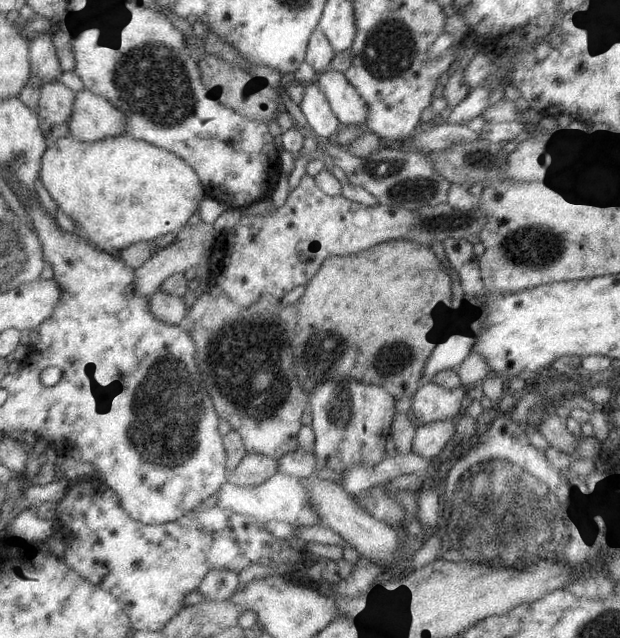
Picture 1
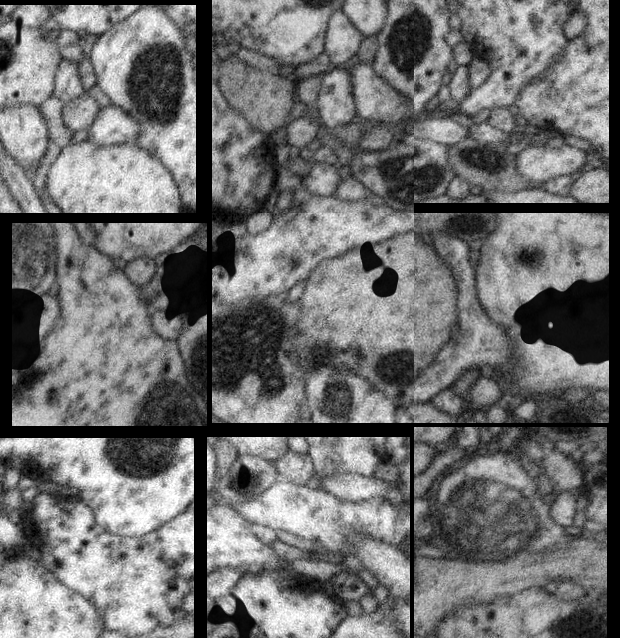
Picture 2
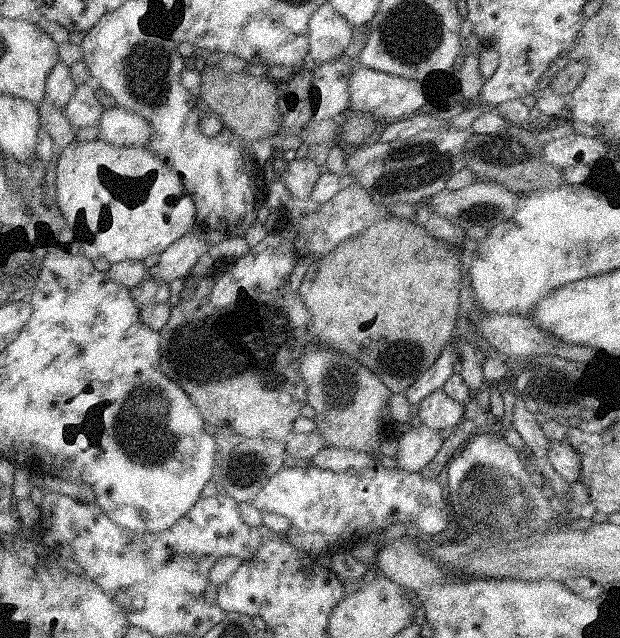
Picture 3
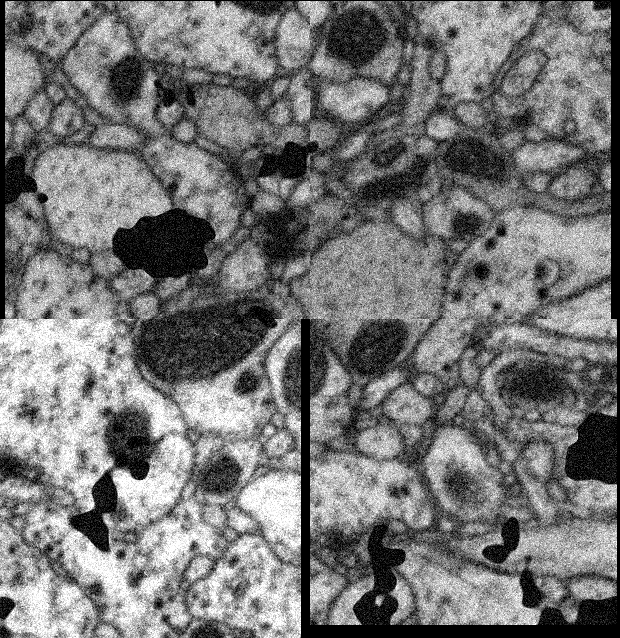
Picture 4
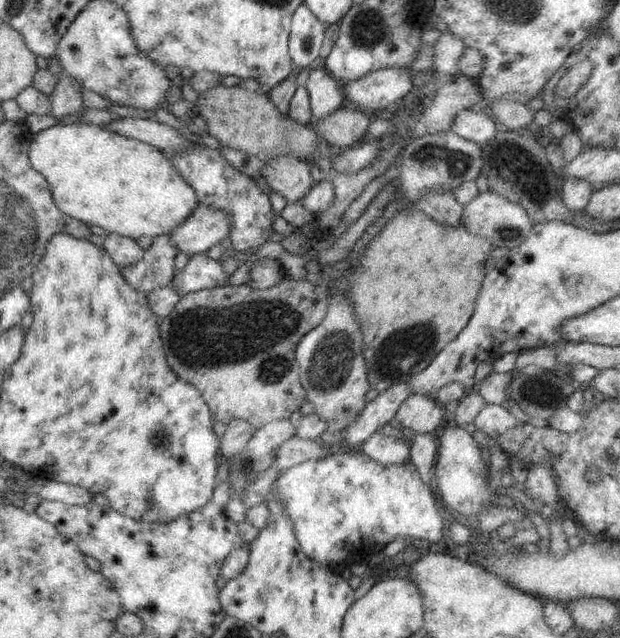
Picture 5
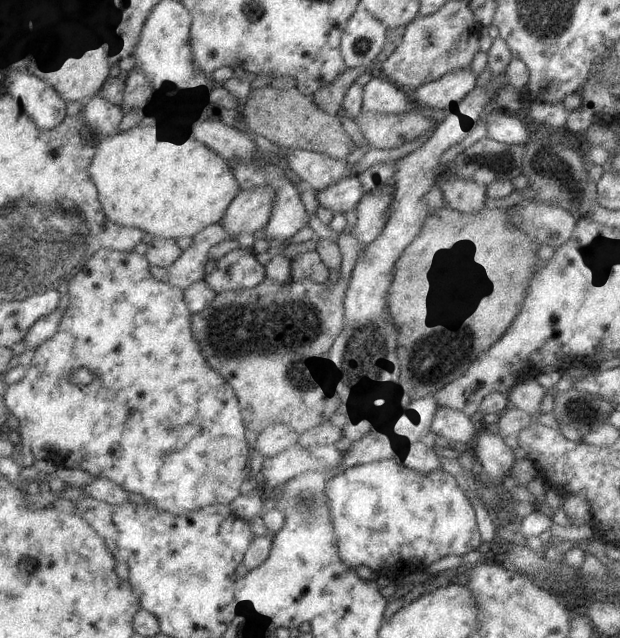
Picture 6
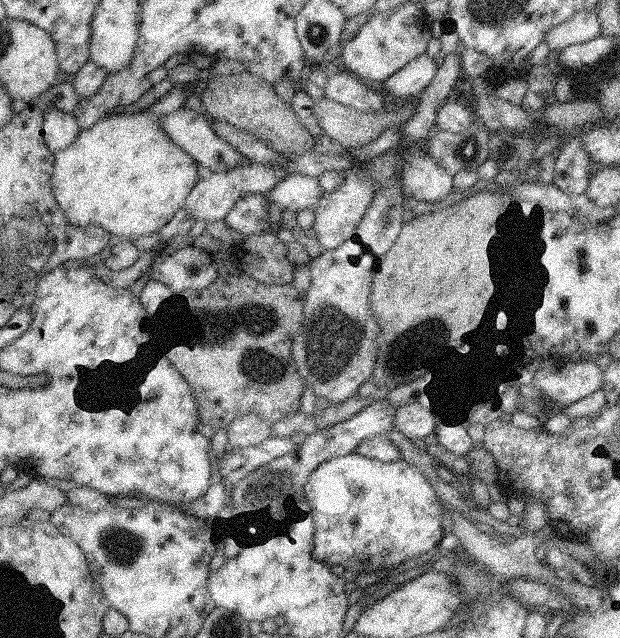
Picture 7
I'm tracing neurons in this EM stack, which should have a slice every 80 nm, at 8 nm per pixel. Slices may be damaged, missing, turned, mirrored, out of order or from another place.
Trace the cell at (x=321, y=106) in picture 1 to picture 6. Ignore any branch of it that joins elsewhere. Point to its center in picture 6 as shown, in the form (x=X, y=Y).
(x=378, y=96)

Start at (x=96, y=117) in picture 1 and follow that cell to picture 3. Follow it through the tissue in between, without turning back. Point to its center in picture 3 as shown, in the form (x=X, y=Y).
(x=119, y=126)

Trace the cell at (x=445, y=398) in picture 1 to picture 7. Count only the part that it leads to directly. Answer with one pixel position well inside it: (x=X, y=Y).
(x=414, y=421)

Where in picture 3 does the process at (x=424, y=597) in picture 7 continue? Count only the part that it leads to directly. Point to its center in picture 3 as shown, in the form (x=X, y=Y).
(x=360, y=623)

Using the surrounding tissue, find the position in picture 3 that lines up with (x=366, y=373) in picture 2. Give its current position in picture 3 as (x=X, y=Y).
(x=368, y=369)

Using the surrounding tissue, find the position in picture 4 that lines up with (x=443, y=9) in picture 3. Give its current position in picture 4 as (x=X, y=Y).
(x=389, y=13)

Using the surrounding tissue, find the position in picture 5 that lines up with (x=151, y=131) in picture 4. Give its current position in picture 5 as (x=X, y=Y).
(x=164, y=126)

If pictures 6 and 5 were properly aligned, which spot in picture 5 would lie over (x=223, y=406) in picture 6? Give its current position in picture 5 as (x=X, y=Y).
(x=189, y=405)

